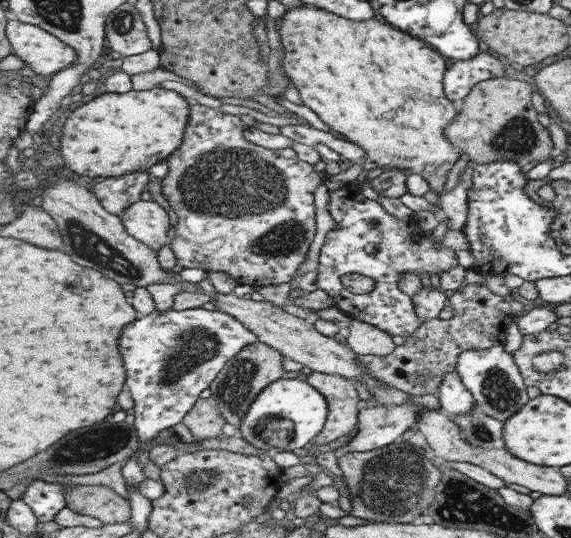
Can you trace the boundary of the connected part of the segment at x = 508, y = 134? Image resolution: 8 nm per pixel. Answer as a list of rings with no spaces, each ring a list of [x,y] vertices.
[[[505,77],[477,82],[460,100],[457,118],[446,125],[446,140],[464,152],[474,165],[513,160],[522,166],[530,160],[539,163],[552,159],[553,144],[549,132],[539,124],[530,103],[532,91],[529,83]]]

